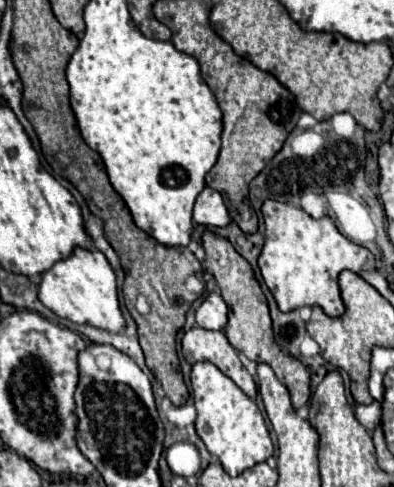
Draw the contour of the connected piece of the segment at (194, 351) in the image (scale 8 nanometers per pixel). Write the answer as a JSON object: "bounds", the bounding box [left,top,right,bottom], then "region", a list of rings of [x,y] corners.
{"bounds":[181,326,257,400],"region":[[[193,326],[189,332],[183,334],[181,352],[189,364],[195,364],[195,362],[215,364],[251,400],[255,400],[257,384],[255,384],[253,376],[243,368],[241,360],[237,356],[237,350],[229,344],[229,340],[225,338],[223,332],[213,332],[213,330],[203,330],[199,326]]]}

